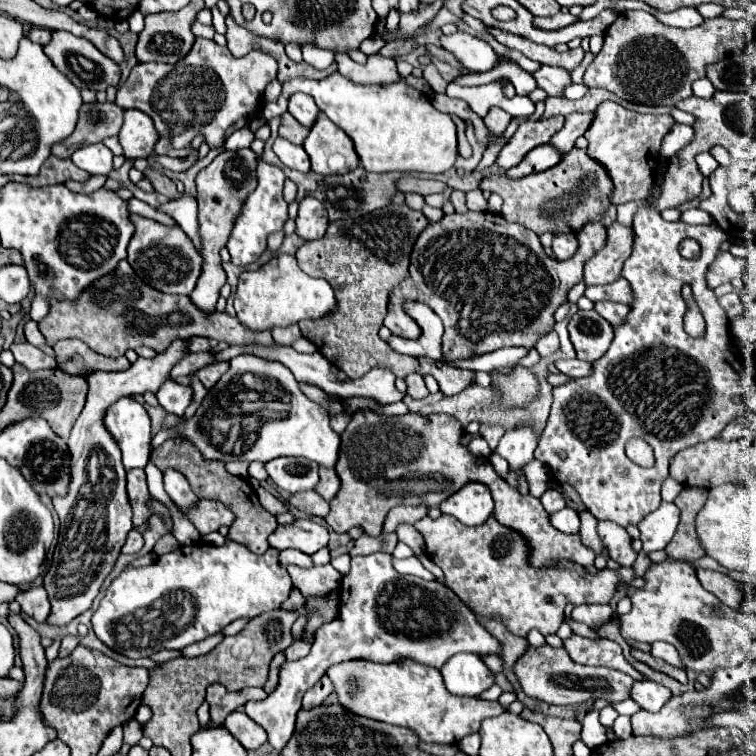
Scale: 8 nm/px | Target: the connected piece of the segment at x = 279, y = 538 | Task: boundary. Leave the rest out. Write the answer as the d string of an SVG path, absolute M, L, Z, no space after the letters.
M297 519L291 525L279 525L269 535L269 545L275 549L299 549L307 555L321 547L327 547L329 531L311 519Z

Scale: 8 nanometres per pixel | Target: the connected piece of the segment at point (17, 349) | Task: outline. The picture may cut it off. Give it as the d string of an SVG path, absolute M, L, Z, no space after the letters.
M13 343L11 345L11 351L15 355L15 359L25 365L27 369L53 369L55 367L55 359L45 355L43 351L39 351L37 347L31 345L31 343Z

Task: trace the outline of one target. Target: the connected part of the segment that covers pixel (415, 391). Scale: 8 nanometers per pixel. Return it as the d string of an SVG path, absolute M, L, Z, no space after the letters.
M413 373L413 375L407 375L405 377L405 383L407 383L407 393L413 397L413 399L425 399L429 395L427 387L425 387L425 381L419 373Z

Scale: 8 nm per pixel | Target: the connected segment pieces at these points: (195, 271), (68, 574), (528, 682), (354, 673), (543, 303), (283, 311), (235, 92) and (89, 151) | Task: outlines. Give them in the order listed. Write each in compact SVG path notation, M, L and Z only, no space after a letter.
M129 215L131 223L135 225L135 233L129 241L129 257L127 261L135 269L135 273L153 289L161 293L175 293L175 295L189 295L197 283L201 273L201 255L197 253L193 241L181 229L181 225L163 225L159 221Z
M175 339L167 347L167 351L159 353L153 359L139 357L127 371L95 371L87 377L87 403L67 439L73 463L71 487L67 497L53 499L61 529L51 569L45 575L45 591L51 601L51 613L47 617L49 625L67 625L91 607L103 579L111 573L115 559L121 553L127 533L133 529L131 505L125 491L125 467L121 463L121 451L115 445L115 439L111 439L113 435L105 427L105 413L109 405L113 405L119 397L125 395L143 395L147 391L157 393L157 389L169 379L171 367L187 353L189 339Z
M549 645L541 649L529 647L529 651L515 663L515 673L521 689L529 697L553 705L581 705L583 701L607 701L607 705L615 705L629 699L633 687L633 679L629 675L609 667L587 667L573 663L565 649L553 649Z
M411 659L387 665L369 661L339 663L327 669L327 677L335 687L339 703L347 711L389 725L407 727L427 743L459 743L463 737L477 733L483 719L503 713L503 705L497 701L451 695L439 669Z
M469 211L469 213L453 213L445 215L441 221L431 223L423 235L419 235L413 253L411 253L411 275L403 281L403 287L395 289L391 295L389 313L385 317L385 325L393 335L405 339L419 339L421 331L413 317L409 317L403 309L407 301L419 301L429 305L443 319L443 363L453 365L461 359L471 359L475 355L491 353L501 347L525 347L533 349L535 343L553 331L555 327L555 311L559 305L567 301L567 293L573 285L583 281L585 263L607 243L607 231L601 223L587 223L579 233L579 255L569 261L551 259L539 237L523 225L507 223L501 215L489 211Z
M275 255L257 271L243 271L235 291L237 319L251 331L267 331L273 327L287 327L301 319L323 319L335 313L339 301L325 279L307 275L293 255Z
M197 39L195 47L187 57L175 65L161 63L137 63L131 69L129 79L117 89L115 103L121 109L139 109L155 121L155 129L161 137L171 141L173 149L189 147L197 135L205 137L209 149L221 149L225 143L225 133L239 119L251 119L259 113L265 87L277 77L277 63L271 55L263 51L251 51L245 57L233 57L227 47L217 45L213 39Z
M103 143L81 147L71 155L71 161L89 175L107 175L113 169L113 153Z

